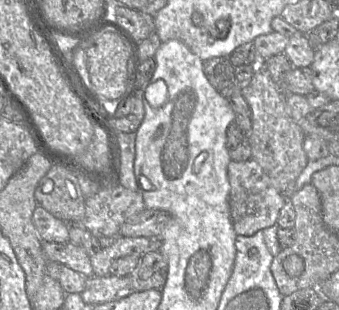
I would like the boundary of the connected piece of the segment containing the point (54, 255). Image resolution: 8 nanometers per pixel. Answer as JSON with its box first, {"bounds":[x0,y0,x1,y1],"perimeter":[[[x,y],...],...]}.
{"bounds":[42,242,95,276],"perimeter":[[[43,242],[42,250],[48,262],[58,262],[68,268],[85,275],[95,276],[89,255],[86,251],[72,243]]]}

